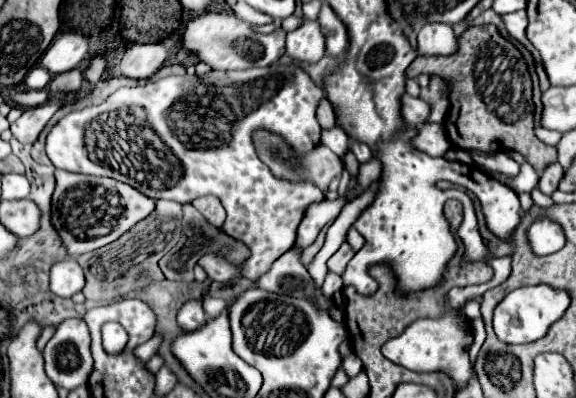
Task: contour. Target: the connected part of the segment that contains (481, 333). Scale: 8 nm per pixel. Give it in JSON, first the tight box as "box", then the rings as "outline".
{"box":[470,319,486,365],"outline":[[[482,319],[470,321],[470,327],[472,327],[472,333],[474,333],[474,343],[472,343],[472,347],[470,347],[470,361],[472,361],[472,365],[474,365],[474,363],[476,363],[476,355],[478,355],[482,343],[484,343],[484,339],[486,339],[486,331],[484,331]]]}

